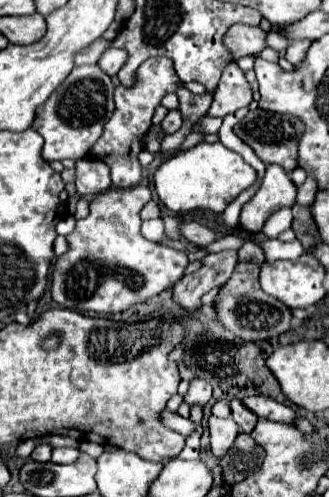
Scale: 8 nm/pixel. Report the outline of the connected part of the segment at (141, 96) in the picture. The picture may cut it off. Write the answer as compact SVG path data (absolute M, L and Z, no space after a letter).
M160 56L160 58L146 60L138 68L138 80L136 80L134 88L130 88L130 90L124 86L116 88L116 92L114 92L116 112L104 126L102 138L90 150L90 154L94 158L108 164L108 168L112 172L112 182L116 188L132 188L142 180L142 166L138 162L138 154L142 152L142 138L148 132L148 128L152 126L152 114L154 114L156 106L160 104L162 96L176 92L182 86L184 86L184 82L178 80L178 74L174 72L174 64L168 58Z

